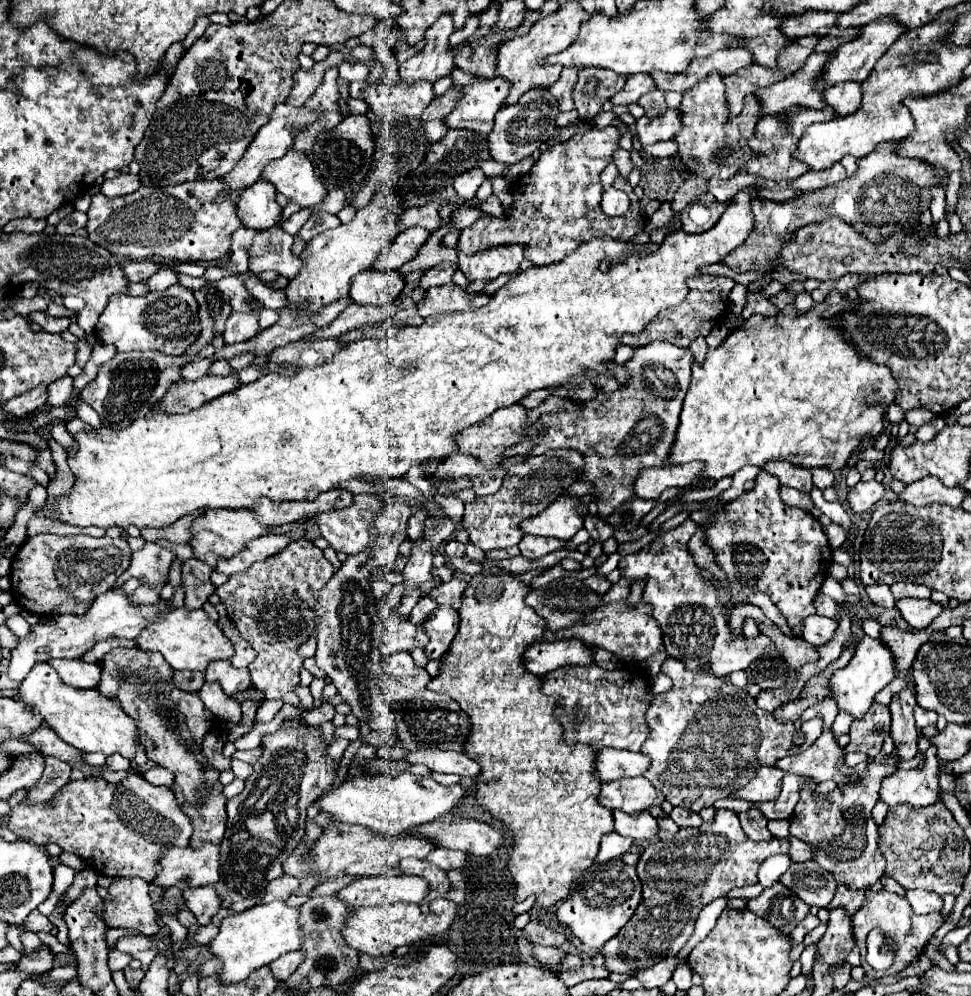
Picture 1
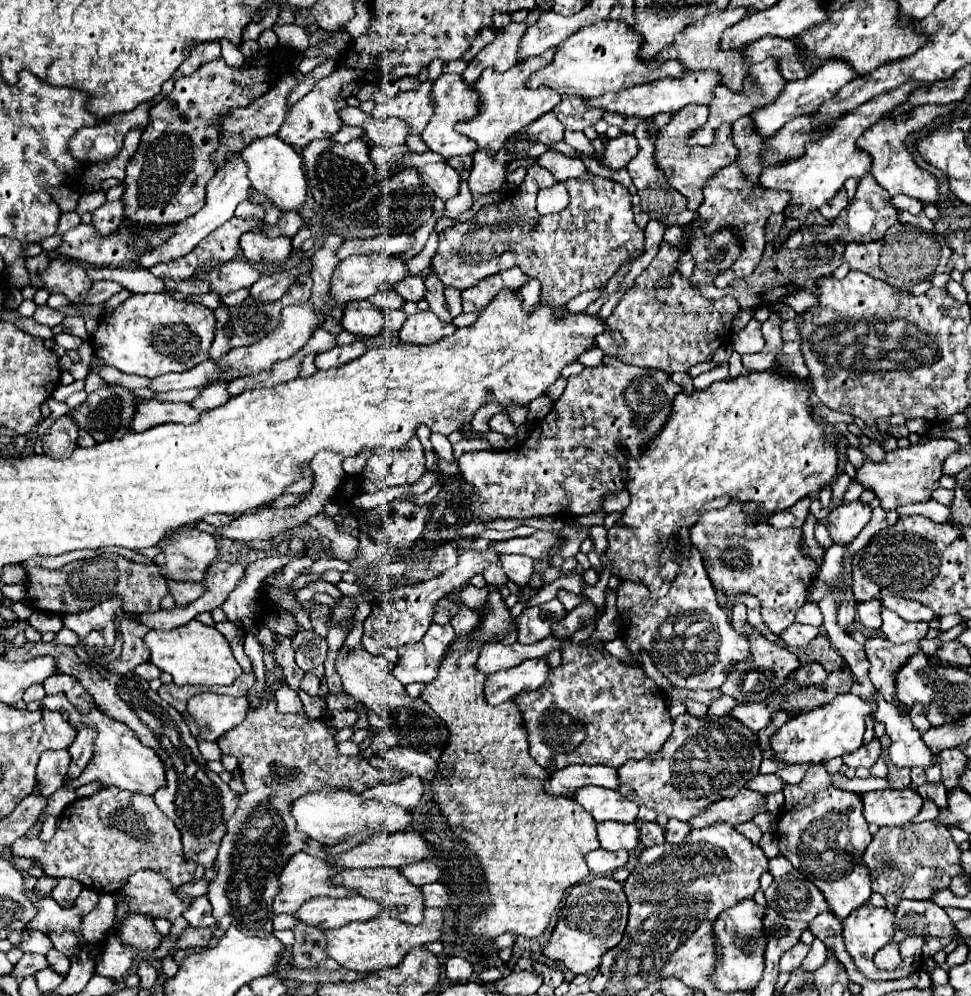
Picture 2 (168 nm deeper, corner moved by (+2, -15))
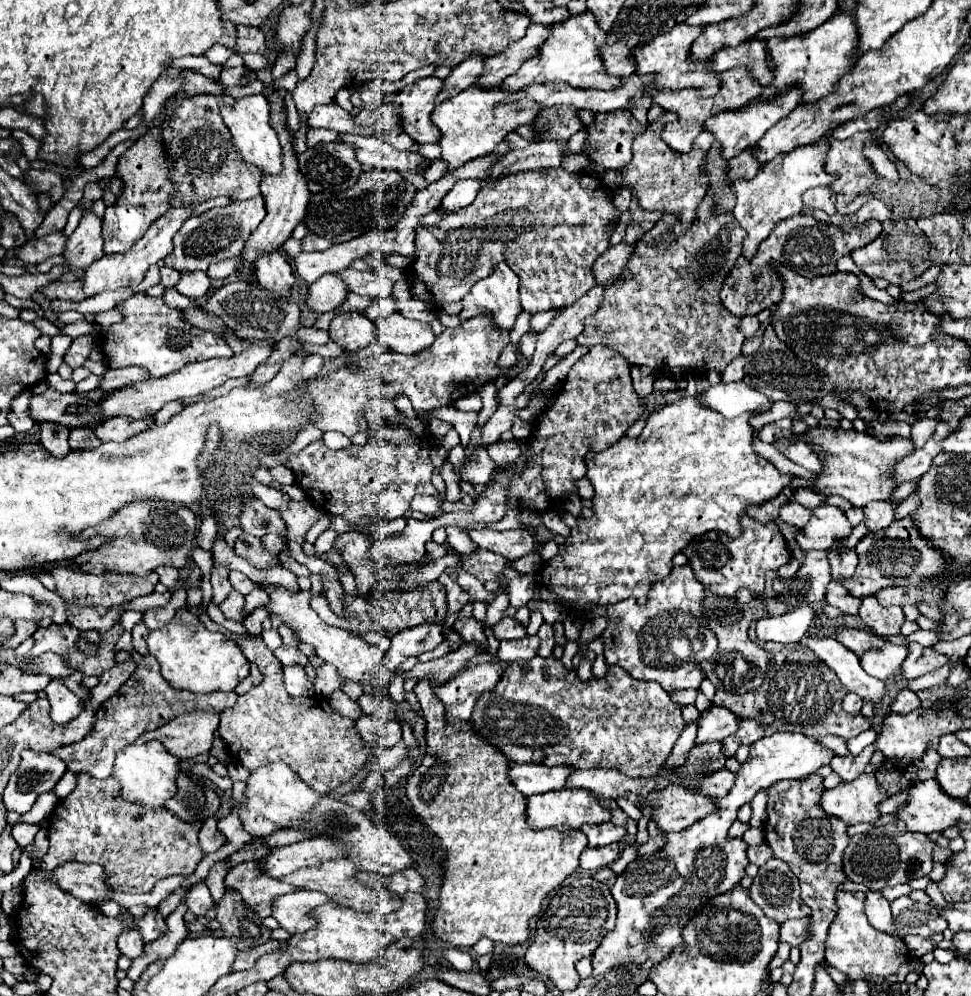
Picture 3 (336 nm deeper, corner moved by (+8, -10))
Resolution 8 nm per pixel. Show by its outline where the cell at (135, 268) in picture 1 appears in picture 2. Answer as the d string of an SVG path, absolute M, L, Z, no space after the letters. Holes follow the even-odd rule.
M95 281L91 285L91 295L87 295L87 299L83 299L83 305L101 305L109 297L119 293L121 289L123 287L119 283L113 283L113 281Z

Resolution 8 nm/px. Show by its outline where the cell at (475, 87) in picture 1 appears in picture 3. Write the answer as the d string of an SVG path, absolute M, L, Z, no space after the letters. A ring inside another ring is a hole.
M427 76L415 84L405 86L395 98L395 102L401 106L405 132L419 144L441 142L441 132L431 122L431 112L435 108L441 86L443 86L443 78Z

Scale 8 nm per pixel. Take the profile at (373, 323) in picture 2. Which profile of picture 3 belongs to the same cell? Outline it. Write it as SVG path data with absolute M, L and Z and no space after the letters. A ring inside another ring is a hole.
M339 312L329 326L331 340L341 348L355 352L371 344L377 336L375 322L371 322L363 312Z

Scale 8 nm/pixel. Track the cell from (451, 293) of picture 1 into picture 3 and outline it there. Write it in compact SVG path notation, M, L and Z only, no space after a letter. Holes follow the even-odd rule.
M391 314L389 318L377 322L377 338L383 340L391 350L401 354L417 354L425 350L425 346L433 344L435 334L427 322Z

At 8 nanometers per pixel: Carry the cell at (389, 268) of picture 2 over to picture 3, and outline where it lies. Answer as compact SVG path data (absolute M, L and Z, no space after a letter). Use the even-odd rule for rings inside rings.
M325 274L309 286L307 304L315 312L329 312L339 308L349 294L347 284L339 274Z

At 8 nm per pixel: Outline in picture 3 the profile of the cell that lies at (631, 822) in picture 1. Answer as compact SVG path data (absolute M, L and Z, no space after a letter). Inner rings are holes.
M603 822L599 826L589 826L587 838L589 838L589 846L597 848L597 846L621 842L625 834L627 834L627 830L623 826L615 826L613 822Z

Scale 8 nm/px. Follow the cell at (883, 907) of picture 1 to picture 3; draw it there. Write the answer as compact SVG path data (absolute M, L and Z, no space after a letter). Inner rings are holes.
M841 892L839 894L839 910L829 926L829 936L827 936L827 950L825 958L827 962L847 974L849 980L867 980L869 976L881 976L887 978L899 970L905 962L909 962L909 948L905 946L905 940L899 936L891 936L887 932L875 930L865 912L865 894L863 892Z

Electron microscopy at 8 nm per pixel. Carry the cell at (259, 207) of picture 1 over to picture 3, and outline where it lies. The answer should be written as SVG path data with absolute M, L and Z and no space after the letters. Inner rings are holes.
M273 250L273 252L263 252L255 262L253 262L253 272L257 282L267 288L273 290L279 296L289 294L291 286L295 284L293 278L293 270L289 266L289 262L285 260L285 254L281 250Z

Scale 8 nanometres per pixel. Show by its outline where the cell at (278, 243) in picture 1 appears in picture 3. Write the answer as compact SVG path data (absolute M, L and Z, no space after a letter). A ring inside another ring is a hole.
M205 272L181 274L181 282L175 286L179 294L189 298L203 298L211 290L211 278Z

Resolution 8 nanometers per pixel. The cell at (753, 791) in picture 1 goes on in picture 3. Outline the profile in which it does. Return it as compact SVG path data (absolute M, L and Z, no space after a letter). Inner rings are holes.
M669 784L659 794L653 792L653 808L653 820L663 832L681 832L707 814L717 812L713 796L677 784Z

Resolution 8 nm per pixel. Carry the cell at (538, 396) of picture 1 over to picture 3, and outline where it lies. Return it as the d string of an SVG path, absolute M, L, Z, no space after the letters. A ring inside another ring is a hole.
M447 406L447 408L434 410L431 416L435 416L441 420L447 420L459 432L461 446L469 446L471 432L473 432L473 428L477 426L477 420L479 420L479 412L459 412L453 406Z

